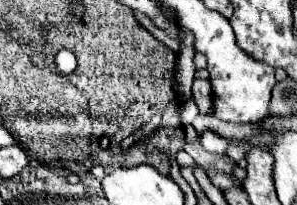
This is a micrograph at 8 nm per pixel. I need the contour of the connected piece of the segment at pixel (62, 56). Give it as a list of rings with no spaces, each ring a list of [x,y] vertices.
[[[61,50],[57,54],[57,68],[63,70],[63,72],[71,72],[75,68],[75,56],[67,50]]]

